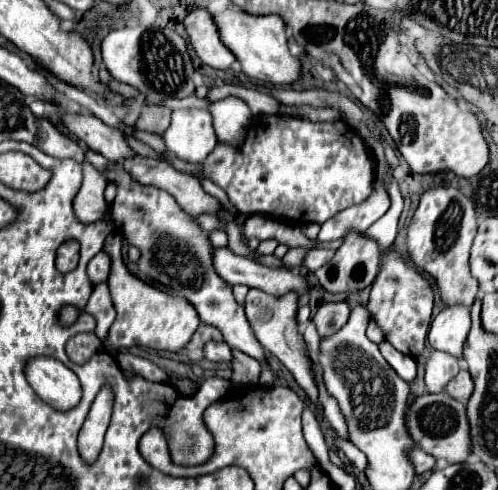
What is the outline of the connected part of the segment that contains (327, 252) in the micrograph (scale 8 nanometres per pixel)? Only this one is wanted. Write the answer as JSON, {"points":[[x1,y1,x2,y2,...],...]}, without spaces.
{"points":[[315,248,315,250,307,252,307,258,305,258,303,266,315,272,319,266,327,264,333,256,335,256,335,250,331,250,331,248]]}

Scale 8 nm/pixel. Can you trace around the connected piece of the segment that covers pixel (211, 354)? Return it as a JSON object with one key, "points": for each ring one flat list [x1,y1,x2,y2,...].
{"points":[[209,342,205,346,205,358,213,362,231,362,233,354,225,342]]}

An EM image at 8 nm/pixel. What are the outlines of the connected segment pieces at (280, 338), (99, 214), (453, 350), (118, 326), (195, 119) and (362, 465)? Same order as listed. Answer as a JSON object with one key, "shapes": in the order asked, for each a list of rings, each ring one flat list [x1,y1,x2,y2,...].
{"shapes":[[[249,290,249,294,245,296,245,314,247,314,247,320,255,332,255,338,261,342,261,346,271,352,275,358,279,358,287,368,289,372,293,374,293,378,297,380,297,384,307,392,307,396,311,398,311,402,317,406,317,412,323,414,321,410,321,404,317,400,317,386,315,386,315,380,313,380,313,374,311,374,311,360,309,360,309,352,307,352,307,346,305,346,305,340,303,336,299,334,297,330,297,320,295,320,295,314,297,314,297,294,287,294,283,298,275,298,271,294,265,294,263,290]],[[89,162,83,164,83,186,75,198,75,214,83,224,93,224,103,218,107,202,103,198,107,180]],[[447,306,443,308,429,328,429,344,435,350,449,352,457,358,463,354,463,344,469,334,469,308,467,306]],[[111,232,103,244,103,252,111,258,111,272,107,278,111,300,117,312,117,318,109,330,107,346,117,348,131,348,131,346,147,346,155,350,167,350,167,352,179,352,193,336,193,332,199,326,199,316,195,314,195,308,185,302,185,298,169,296,139,278,135,278,127,266,121,260,121,236,117,232]],[[191,108,191,110,173,110,171,126,165,132,165,144,175,156,179,156,185,162,203,162,217,144,211,112,209,110,195,110,195,108]],[[337,436,337,448,341,448,341,450,345,452,345,456,349,458,349,462,351,462,359,472,365,472,365,470,367,470,367,456,365,456,359,448,355,448,351,442,345,442,345,440,341,440,341,438]]]}

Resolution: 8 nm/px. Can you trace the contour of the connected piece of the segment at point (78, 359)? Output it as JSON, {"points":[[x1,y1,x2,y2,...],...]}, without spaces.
{"points":[[93,332,77,334,77,336,73,336,73,338,67,342,67,354,69,354,69,358,71,358,75,364,87,362,87,360,89,360,93,354,97,354,101,348,103,348,103,344,101,344,101,340,99,340]]}

